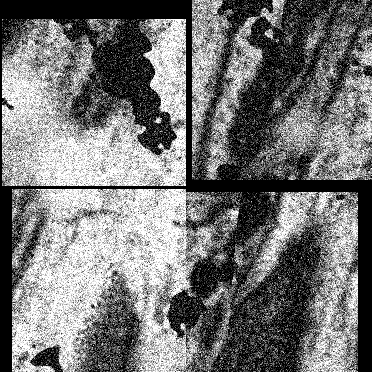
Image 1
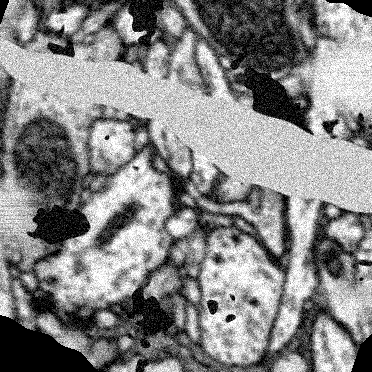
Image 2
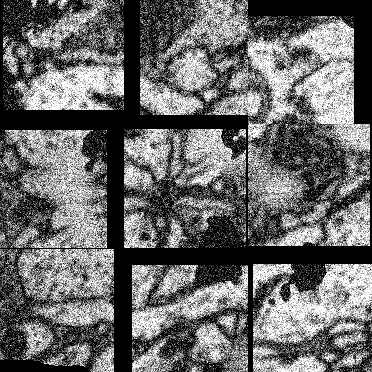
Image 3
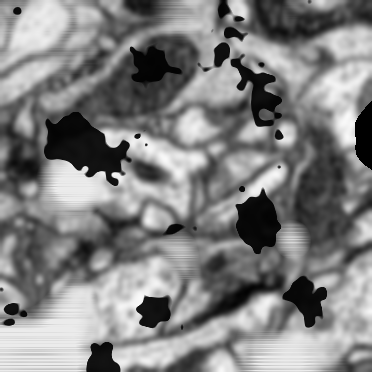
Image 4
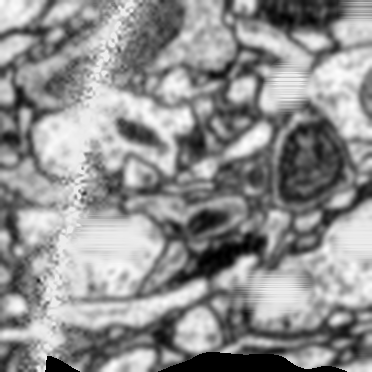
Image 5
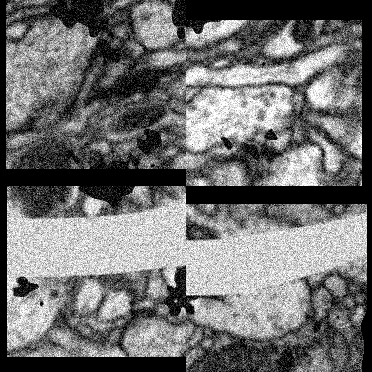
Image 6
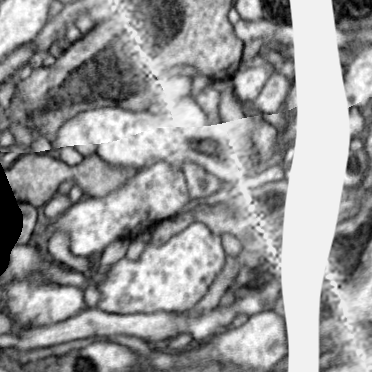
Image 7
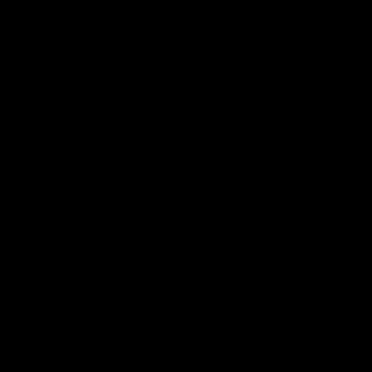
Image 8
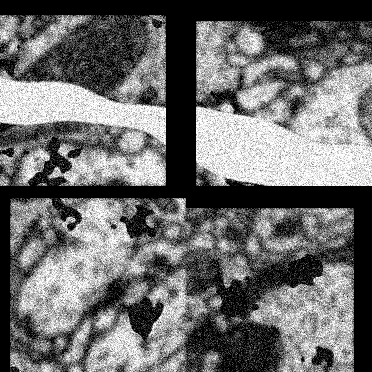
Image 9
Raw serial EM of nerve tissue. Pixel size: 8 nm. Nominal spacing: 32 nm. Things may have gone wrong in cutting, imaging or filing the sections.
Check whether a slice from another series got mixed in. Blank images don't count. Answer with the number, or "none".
1

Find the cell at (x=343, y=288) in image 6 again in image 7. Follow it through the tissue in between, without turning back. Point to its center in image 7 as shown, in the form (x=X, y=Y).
(x=70, y=157)

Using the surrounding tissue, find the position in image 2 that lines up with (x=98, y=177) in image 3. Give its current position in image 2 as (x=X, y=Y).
(x=169, y=240)

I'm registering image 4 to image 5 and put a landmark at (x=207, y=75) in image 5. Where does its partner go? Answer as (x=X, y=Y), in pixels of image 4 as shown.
(x=222, y=115)

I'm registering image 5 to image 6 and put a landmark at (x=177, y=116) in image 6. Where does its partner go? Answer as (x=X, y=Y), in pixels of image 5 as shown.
(x=176, y=219)

